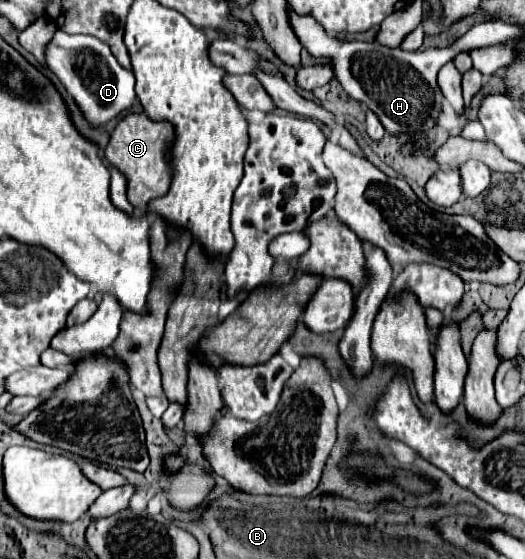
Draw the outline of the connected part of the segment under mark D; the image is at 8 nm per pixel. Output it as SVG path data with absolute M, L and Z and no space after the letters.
M56 29L54 37L44 49L44 57L48 67L58 75L66 91L74 97L92 125L104 125L124 109L132 107L136 97L134 73L124 69L112 55L110 47L100 39L90 35L70 35L62 29Z

